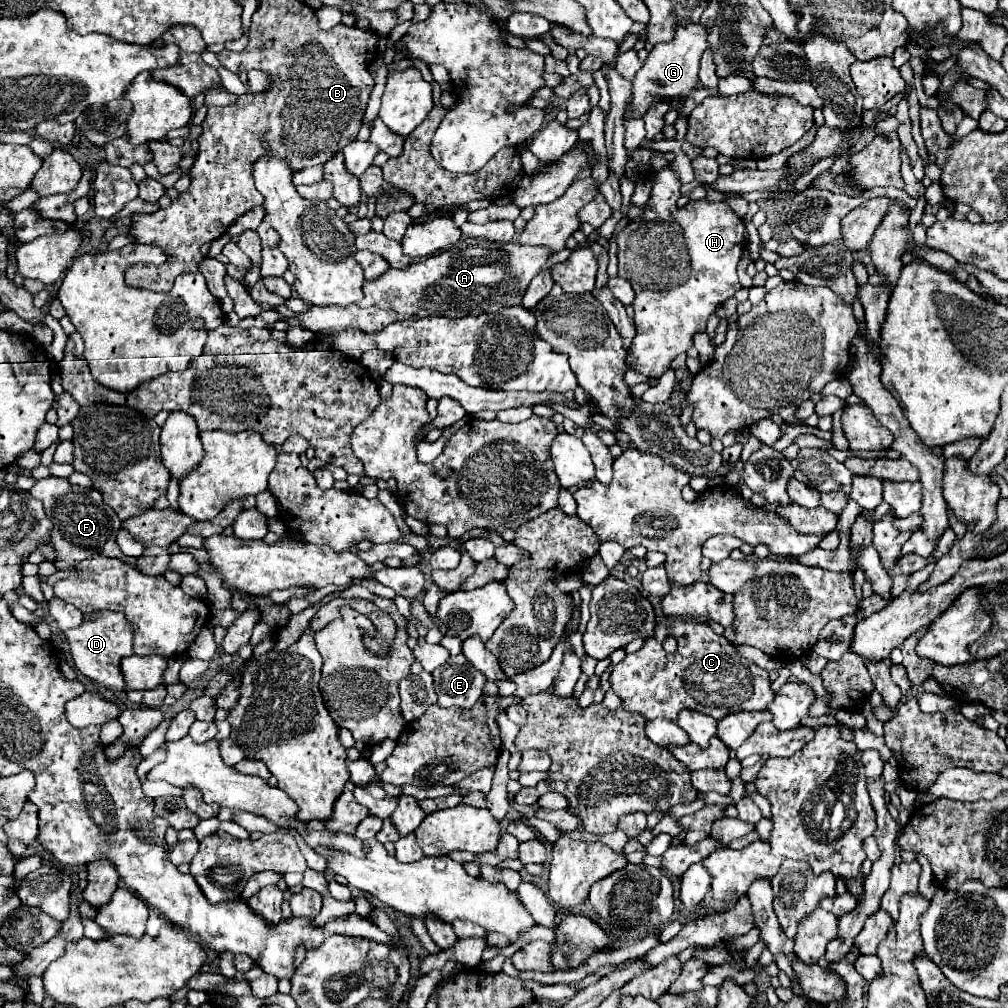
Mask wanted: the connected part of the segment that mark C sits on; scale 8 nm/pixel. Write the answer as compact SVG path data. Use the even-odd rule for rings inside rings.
M667 616L657 618L655 638L647 640L639 652L627 654L613 668L609 682L611 682L611 690L621 698L623 708L627 708L627 712L639 712L645 720L663 718L675 722L677 714L685 708L721 720L723 716L741 710L765 710L767 704L771 704L771 700L775 698L767 670L745 660L731 642L727 642L723 636L717 636L707 624L685 624L685 620L671 620ZM669 636L677 640L677 650L673 654L667 654L663 650L663 642Z

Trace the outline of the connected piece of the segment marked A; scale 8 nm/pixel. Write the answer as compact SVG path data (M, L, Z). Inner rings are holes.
M463 236L455 246L429 256L423 262L415 262L403 270L389 268L381 278L367 280L363 284L363 300L357 306L379 306L385 310L397 310L399 320L417 314L425 316L445 316L463 318L483 312L495 312L499 308L519 306L523 292L531 284L533 276L547 264L553 256L549 248L523 246L519 242L497 244L483 238Z

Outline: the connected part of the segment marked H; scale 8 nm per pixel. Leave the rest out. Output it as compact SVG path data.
M665 168L665 170L661 170L661 172L655 172L653 176L655 176L655 182L653 182L651 198L649 198L649 202L647 202L647 206L645 206L645 214L643 214L641 218L637 218L637 220L631 220L631 222L627 224L627 228L617 236L617 244L619 244L617 256L619 256L619 276L621 276L623 280L627 280L627 282L633 286L633 290L635 290L633 308L635 308L637 336L633 338L633 342L631 342L631 346L629 346L629 352L627 352L627 366L633 368L633 370L637 370L639 374L645 374L647 378L661 378L661 376L669 370L671 362L673 362L679 354L685 354L685 352L693 346L693 336L695 336L697 332L705 332L705 324L707 324L709 316L717 310L717 306L723 304L725 300L733 298L735 292L741 288L741 284L739 284L739 280L737 280L737 264L739 264L739 260L741 260L743 246L745 246L745 224L743 224L743 220L731 210L731 206L729 206L725 200L721 200L721 202L697 200L697 202L689 202L689 204L683 206L683 208L677 208L675 200L679 198L679 190L677 190L677 188L681 186L681 182L679 182L679 178L675 176L675 172L671 172L669 168Z

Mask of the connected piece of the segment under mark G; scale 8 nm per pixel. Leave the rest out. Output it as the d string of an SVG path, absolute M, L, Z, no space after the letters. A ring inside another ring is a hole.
M683 22L677 32L675 38L667 44L655 44L655 48L649 52L645 64L641 66L641 70L637 72L635 80L633 80L633 100L629 110L625 112L625 118L643 118L645 112L655 104L655 102L669 102L673 106L673 98L687 98L687 94L691 94L691 90L695 90L699 86L699 60L703 56L703 52L707 50L707 28L703 28L703 24L695 24L695 22Z

